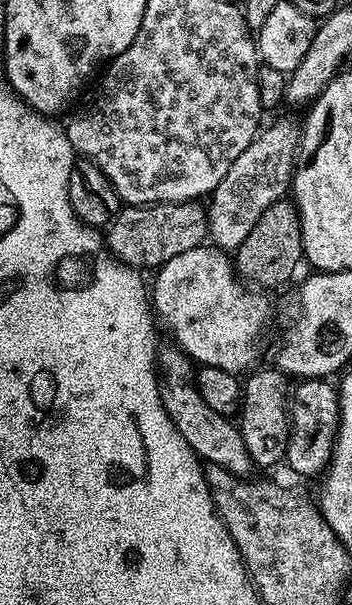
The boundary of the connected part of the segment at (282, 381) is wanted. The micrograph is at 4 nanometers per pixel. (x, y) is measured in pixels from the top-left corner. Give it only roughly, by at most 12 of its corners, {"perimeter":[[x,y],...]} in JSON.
{"perimeter":[[259,369],[241,385],[237,426],[252,462],[284,460],[288,378]]}

